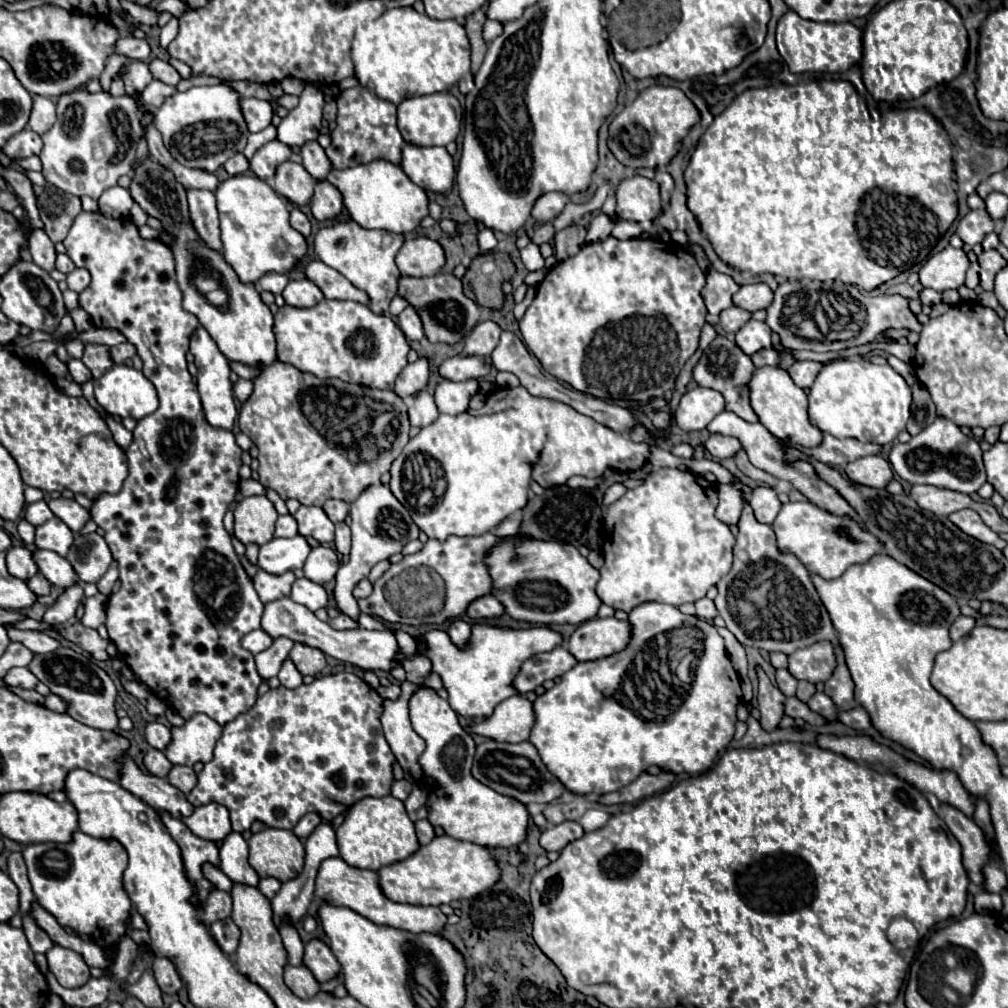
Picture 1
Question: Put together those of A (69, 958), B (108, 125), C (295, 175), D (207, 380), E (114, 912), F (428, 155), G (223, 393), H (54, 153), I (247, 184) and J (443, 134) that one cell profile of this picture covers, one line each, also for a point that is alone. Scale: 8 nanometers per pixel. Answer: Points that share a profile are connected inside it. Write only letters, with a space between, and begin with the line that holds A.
A
B H
C
D G
E
F
I
J

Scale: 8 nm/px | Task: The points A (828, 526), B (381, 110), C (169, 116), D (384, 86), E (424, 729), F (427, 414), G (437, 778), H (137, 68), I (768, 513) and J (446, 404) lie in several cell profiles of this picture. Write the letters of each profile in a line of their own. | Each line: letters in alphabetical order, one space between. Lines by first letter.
A
B
C
D
E G
F
H
I
J

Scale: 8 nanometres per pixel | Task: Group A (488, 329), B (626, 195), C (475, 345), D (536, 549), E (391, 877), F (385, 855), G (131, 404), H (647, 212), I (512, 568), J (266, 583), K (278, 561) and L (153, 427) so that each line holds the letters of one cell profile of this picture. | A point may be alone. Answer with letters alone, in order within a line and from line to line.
A C
B H
D I
E
F
G
J
K
L

